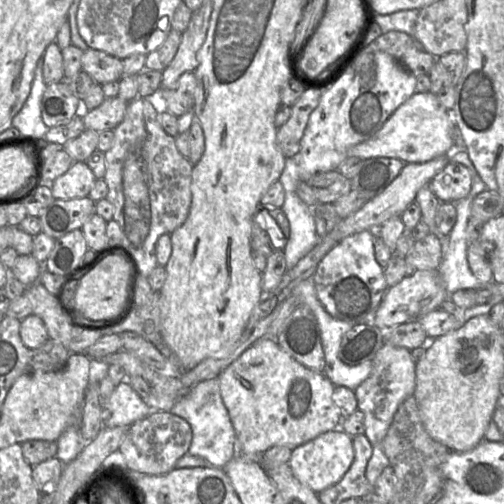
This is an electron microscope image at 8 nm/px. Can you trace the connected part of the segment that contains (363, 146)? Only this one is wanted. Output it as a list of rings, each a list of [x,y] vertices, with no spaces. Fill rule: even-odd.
[[[415,92],[399,106],[382,127],[369,139],[351,147],[348,157],[362,160],[374,157],[398,158],[404,163],[421,163],[436,157],[451,154],[455,150],[453,120],[450,112],[431,92]]]

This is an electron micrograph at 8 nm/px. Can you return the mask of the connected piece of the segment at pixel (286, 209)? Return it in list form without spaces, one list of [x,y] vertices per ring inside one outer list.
[[[286,158],[279,181],[285,190],[285,201],[281,209],[290,225],[290,234],[283,248],[286,267],[290,270],[317,245],[320,238],[316,233],[312,208],[297,194],[299,167],[296,158]]]

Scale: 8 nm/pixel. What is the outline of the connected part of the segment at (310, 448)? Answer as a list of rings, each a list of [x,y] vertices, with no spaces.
[[[336,428],[292,449],[288,463],[294,476],[303,485],[318,494],[338,483],[349,470],[353,459],[352,437],[341,428]]]

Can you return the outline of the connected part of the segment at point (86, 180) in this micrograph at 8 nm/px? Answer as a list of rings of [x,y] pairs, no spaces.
[[[74,161],[70,169],[50,183],[54,199],[70,200],[89,195],[96,177],[85,161]]]

